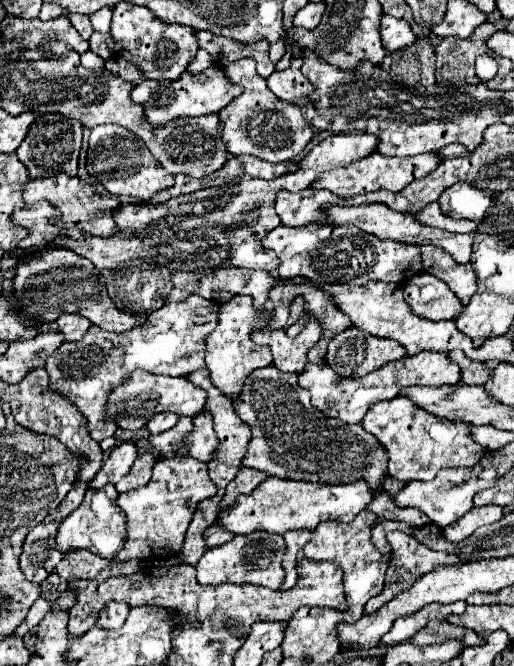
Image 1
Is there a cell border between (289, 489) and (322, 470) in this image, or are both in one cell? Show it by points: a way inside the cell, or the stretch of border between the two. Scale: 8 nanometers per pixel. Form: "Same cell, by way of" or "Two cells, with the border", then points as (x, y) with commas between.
Two cells, with the border (268, 475), (276, 476), (277, 478), (290, 478), (291, 480), (332, 485), (348, 484), (364, 478), (374, 490)

